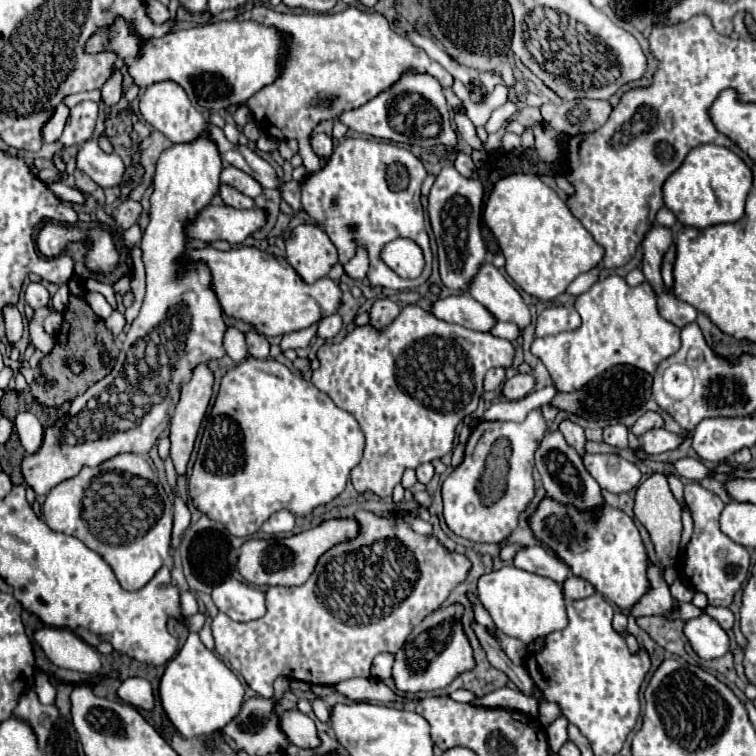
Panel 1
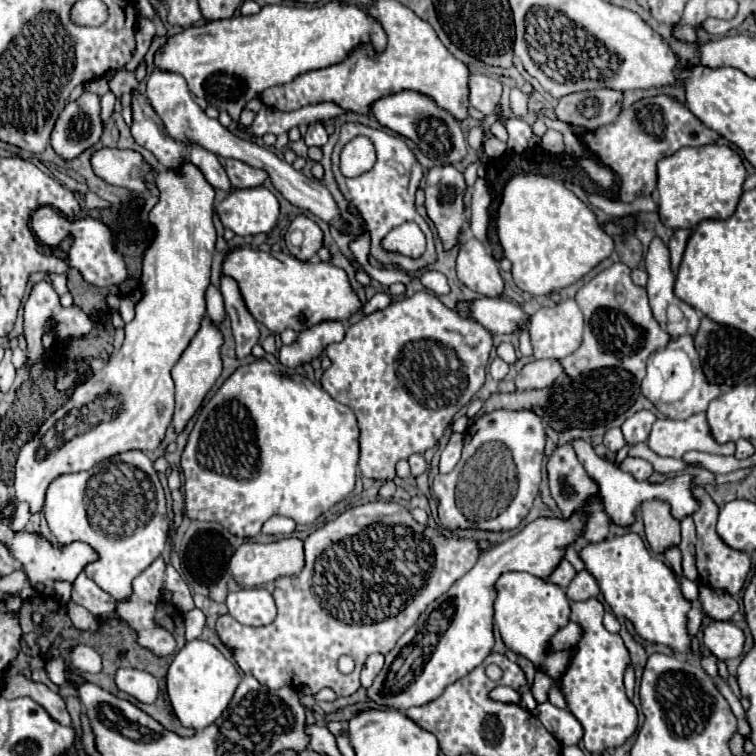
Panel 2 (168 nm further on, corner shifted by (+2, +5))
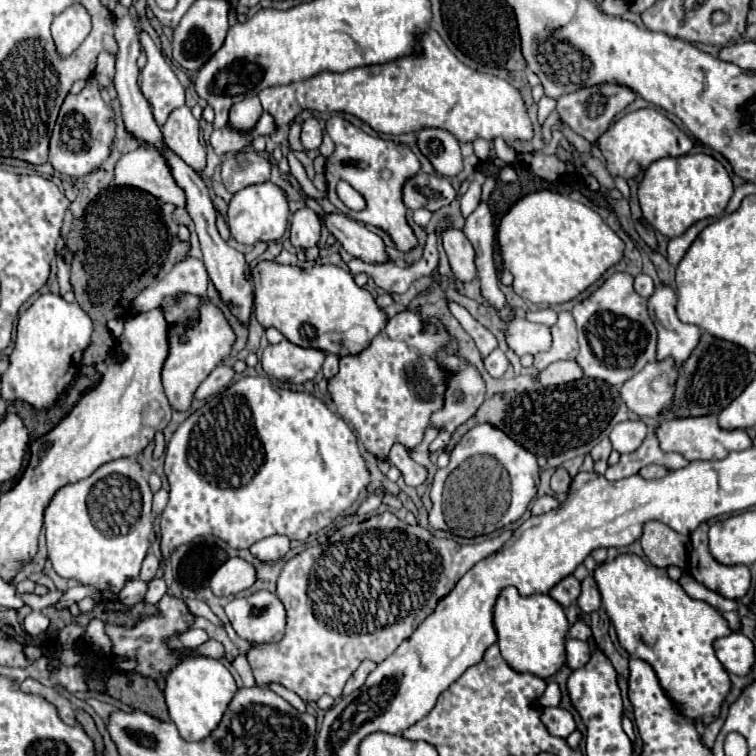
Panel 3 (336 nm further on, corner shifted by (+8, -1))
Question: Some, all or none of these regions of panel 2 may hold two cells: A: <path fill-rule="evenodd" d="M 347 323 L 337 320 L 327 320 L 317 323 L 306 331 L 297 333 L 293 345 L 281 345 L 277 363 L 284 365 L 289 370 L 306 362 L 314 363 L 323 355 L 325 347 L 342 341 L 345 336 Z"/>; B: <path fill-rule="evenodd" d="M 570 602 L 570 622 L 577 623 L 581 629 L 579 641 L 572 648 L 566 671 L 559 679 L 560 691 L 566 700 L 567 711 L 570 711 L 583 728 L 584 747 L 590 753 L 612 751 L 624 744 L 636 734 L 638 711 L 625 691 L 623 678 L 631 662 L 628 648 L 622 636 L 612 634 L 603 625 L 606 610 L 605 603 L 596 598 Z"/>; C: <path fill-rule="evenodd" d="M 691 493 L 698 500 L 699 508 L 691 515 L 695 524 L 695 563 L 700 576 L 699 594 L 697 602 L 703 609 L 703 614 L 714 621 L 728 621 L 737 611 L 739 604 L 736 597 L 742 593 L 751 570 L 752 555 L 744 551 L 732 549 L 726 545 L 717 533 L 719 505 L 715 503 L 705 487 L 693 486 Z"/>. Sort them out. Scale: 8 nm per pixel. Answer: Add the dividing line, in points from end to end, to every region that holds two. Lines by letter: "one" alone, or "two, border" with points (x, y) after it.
A: one
B: one
C: two, border (700, 583), (725, 590), (735, 597)

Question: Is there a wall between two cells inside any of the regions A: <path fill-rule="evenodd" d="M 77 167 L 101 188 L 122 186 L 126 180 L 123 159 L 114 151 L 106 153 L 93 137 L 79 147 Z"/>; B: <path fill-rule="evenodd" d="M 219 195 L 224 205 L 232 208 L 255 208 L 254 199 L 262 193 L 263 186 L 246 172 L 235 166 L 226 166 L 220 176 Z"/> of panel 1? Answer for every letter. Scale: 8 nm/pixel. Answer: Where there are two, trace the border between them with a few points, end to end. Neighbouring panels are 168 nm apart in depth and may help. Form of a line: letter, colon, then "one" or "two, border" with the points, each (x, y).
A: one
B: two, border (221, 183), (228, 183), (253, 199)

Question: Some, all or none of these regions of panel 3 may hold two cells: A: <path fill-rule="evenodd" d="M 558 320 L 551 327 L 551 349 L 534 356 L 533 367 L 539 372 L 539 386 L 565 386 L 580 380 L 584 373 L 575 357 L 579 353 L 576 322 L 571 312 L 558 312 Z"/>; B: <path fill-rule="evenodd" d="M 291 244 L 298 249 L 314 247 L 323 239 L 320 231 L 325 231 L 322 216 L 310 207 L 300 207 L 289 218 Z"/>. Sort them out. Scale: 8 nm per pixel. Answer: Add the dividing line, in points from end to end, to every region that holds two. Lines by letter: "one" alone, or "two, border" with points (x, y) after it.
A: two, border (574, 360), (556, 360), (539, 372)
B: one

